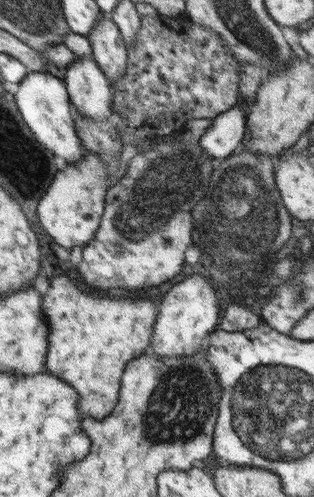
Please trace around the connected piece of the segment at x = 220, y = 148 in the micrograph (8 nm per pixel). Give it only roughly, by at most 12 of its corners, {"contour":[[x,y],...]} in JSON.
{"contour":[[238,105],[213,118],[200,137],[218,162],[242,147],[247,134]]}

